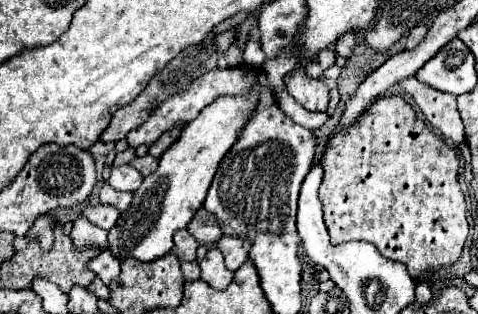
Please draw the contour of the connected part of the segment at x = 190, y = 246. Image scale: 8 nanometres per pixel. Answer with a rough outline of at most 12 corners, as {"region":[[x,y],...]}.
{"region":[[187,229],[175,233],[177,259],[195,261],[197,241]]}

